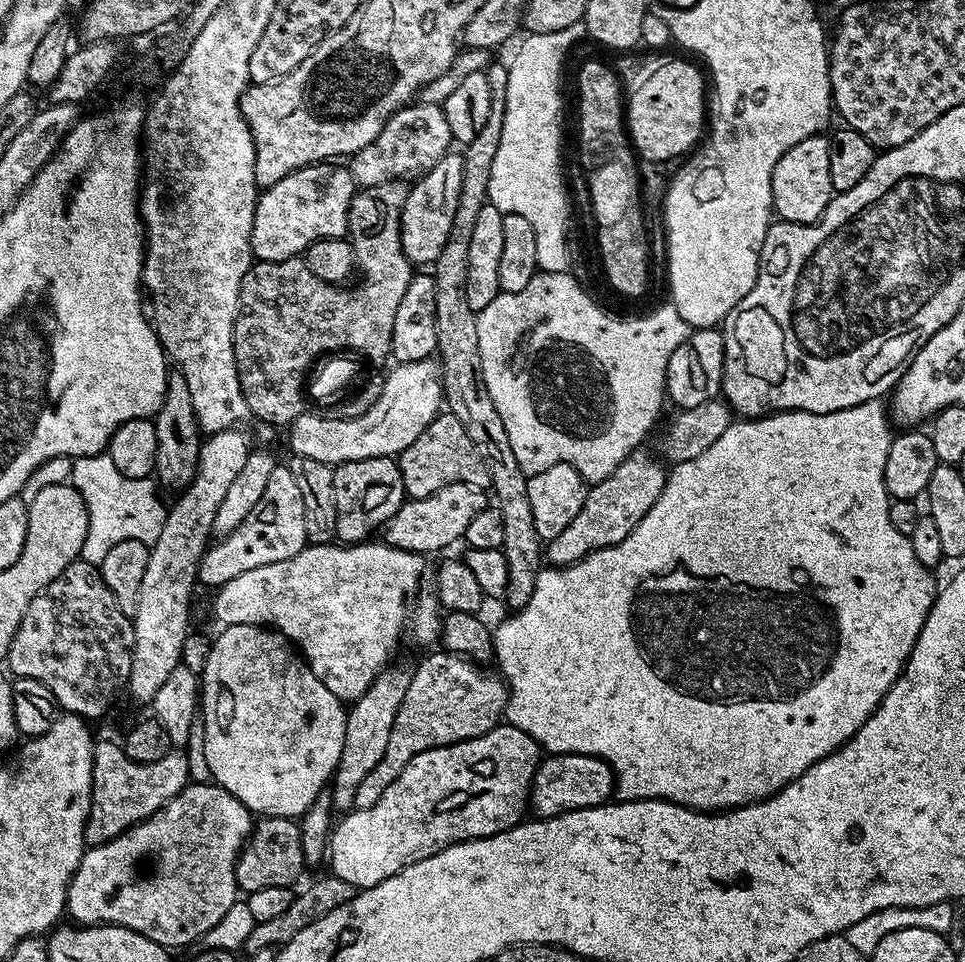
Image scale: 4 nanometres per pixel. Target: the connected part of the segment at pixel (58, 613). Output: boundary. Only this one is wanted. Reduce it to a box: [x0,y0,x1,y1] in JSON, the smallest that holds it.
[6,558,134,722]

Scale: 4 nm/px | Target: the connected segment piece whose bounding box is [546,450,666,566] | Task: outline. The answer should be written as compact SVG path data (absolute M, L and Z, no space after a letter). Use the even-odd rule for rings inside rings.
M645 450L630 453L625 460L606 478L589 487L582 502L582 510L574 517L574 522L558 534L558 538L547 541L546 560L552 566L567 566L584 560L591 552L614 546L646 518L650 506L658 502L664 489L666 468L659 459L655 460ZM664 467L664 468L663 468Z

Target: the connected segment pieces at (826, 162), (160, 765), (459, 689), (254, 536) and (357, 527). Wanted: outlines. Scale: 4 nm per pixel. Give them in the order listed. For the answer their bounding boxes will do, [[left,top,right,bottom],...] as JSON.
[[772,134,833,224],[84,740,190,844],[354,651,508,807],[198,466,308,590],[334,457,406,545]]

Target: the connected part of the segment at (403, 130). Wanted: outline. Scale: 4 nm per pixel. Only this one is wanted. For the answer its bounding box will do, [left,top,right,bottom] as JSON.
[350,102,453,189]

